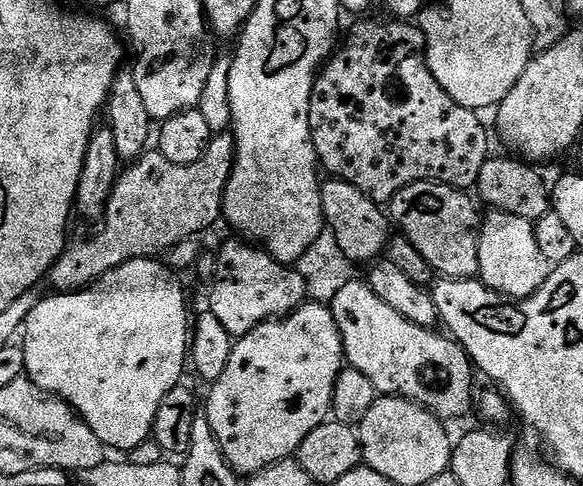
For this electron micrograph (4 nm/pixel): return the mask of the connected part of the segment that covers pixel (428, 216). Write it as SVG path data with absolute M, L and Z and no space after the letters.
M418 182L407 186L389 203L389 218L397 230L399 225L398 233L407 238L413 248L429 260L432 271L443 278L474 279L479 273L480 227L477 218L475 222L475 206L467 196L454 186Z

